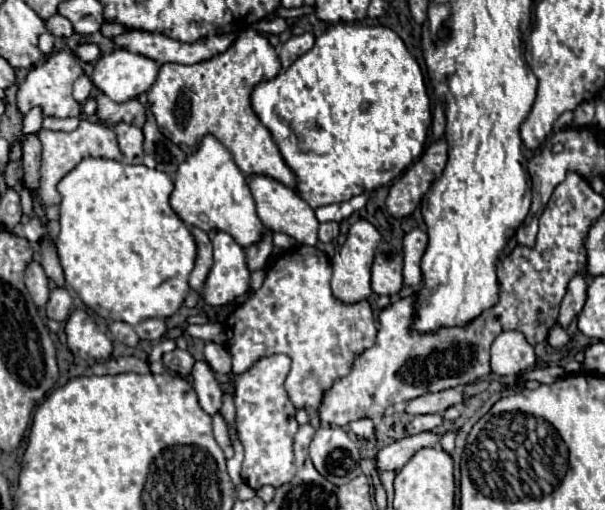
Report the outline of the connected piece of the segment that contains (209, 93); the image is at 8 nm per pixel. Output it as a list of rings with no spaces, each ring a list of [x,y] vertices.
[[[252,27],[242,29],[226,53],[218,53],[194,65],[164,63],[158,71],[154,89],[148,91],[148,107],[156,117],[160,131],[184,153],[194,153],[198,139],[212,133],[232,153],[240,171],[246,175],[264,173],[294,189],[294,173],[284,163],[270,131],[264,129],[250,105],[254,85],[274,79],[278,71],[280,61],[268,39]]]

